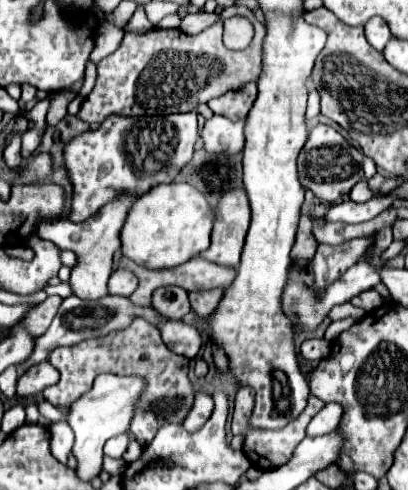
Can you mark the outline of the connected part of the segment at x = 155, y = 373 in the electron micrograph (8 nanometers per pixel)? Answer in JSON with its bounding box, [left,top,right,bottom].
[43,319,195,447]

